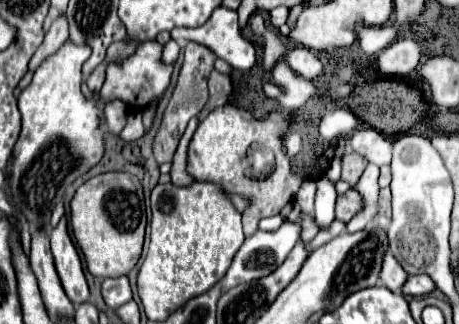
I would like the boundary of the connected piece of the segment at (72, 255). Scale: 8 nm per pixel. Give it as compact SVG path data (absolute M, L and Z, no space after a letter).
M66 217L58 223L56 229L50 233L50 243L52 243L52 255L56 263L56 271L60 277L60 283L68 295L68 299L74 305L82 305L88 301L88 283L84 279L82 263L78 257L78 251L68 235L66 227Z

